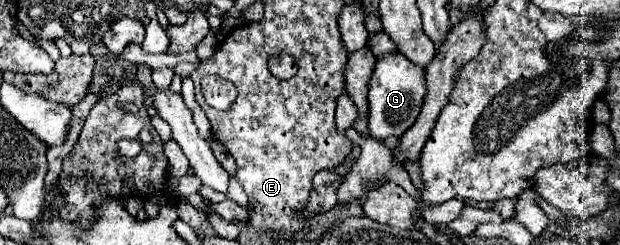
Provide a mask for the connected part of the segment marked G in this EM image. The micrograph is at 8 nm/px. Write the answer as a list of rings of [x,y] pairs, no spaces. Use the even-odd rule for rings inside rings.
[[[400,51],[390,55],[380,55],[374,65],[374,75],[370,77],[370,91],[368,91],[368,105],[370,105],[370,133],[374,139],[386,139],[390,135],[402,137],[410,125],[414,125],[422,99],[426,95],[426,71],[410,63]]]

